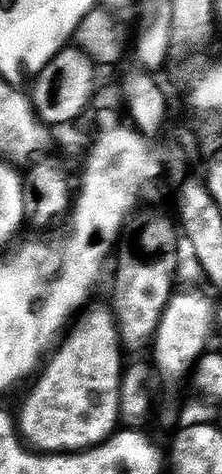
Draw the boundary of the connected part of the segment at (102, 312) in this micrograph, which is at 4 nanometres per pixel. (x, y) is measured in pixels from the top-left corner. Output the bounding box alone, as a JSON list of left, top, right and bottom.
[17,306,125,455]

